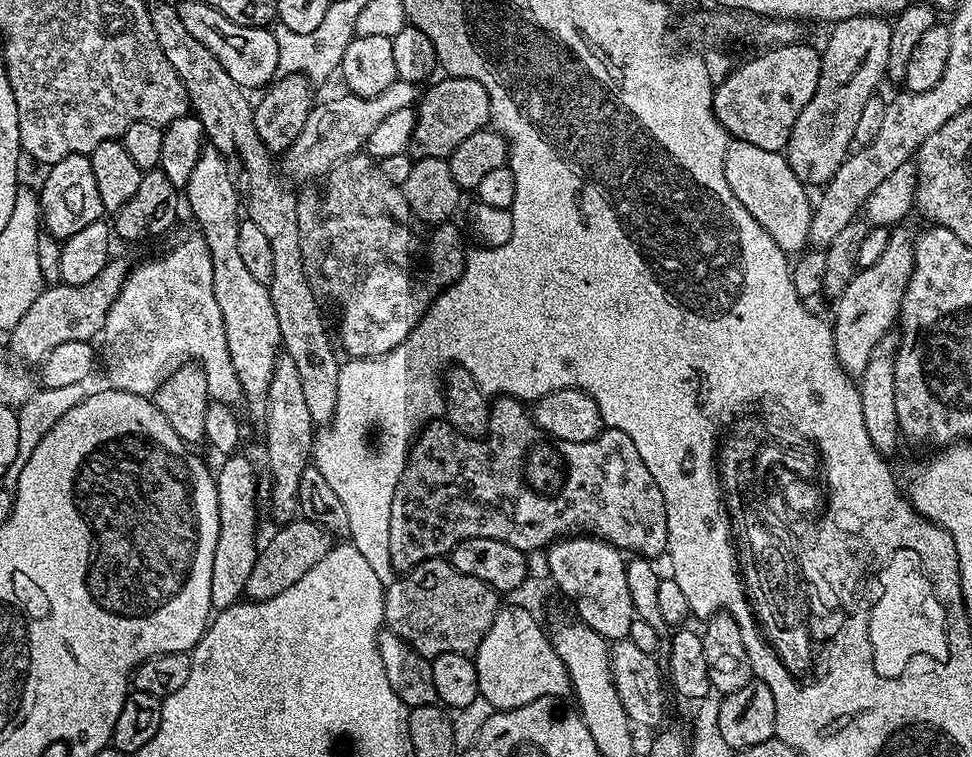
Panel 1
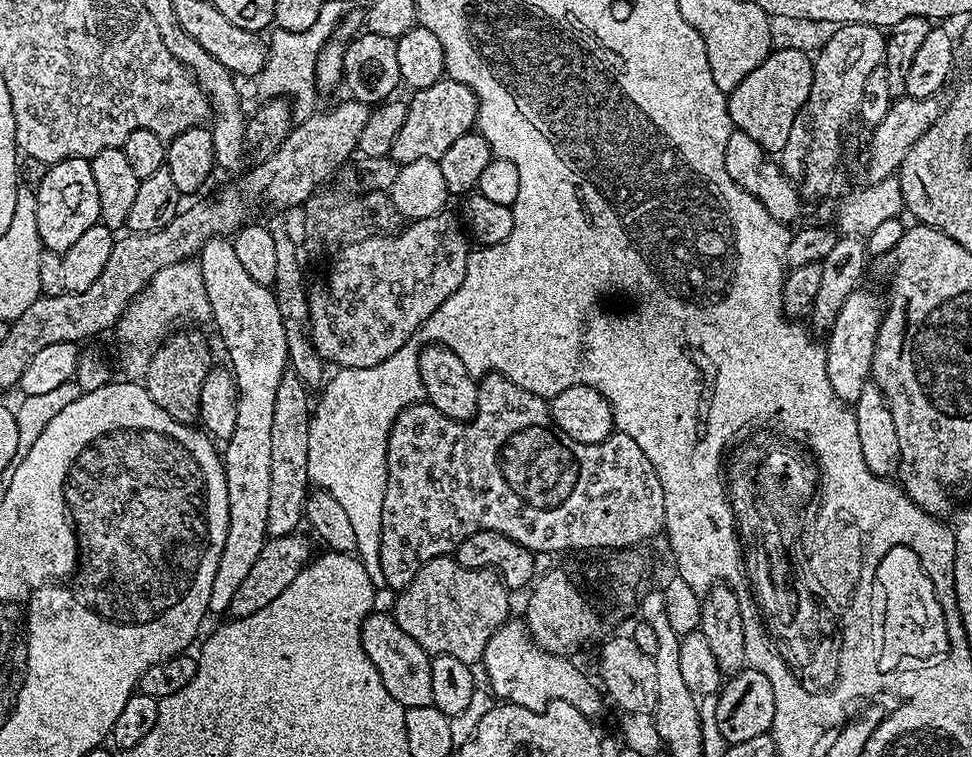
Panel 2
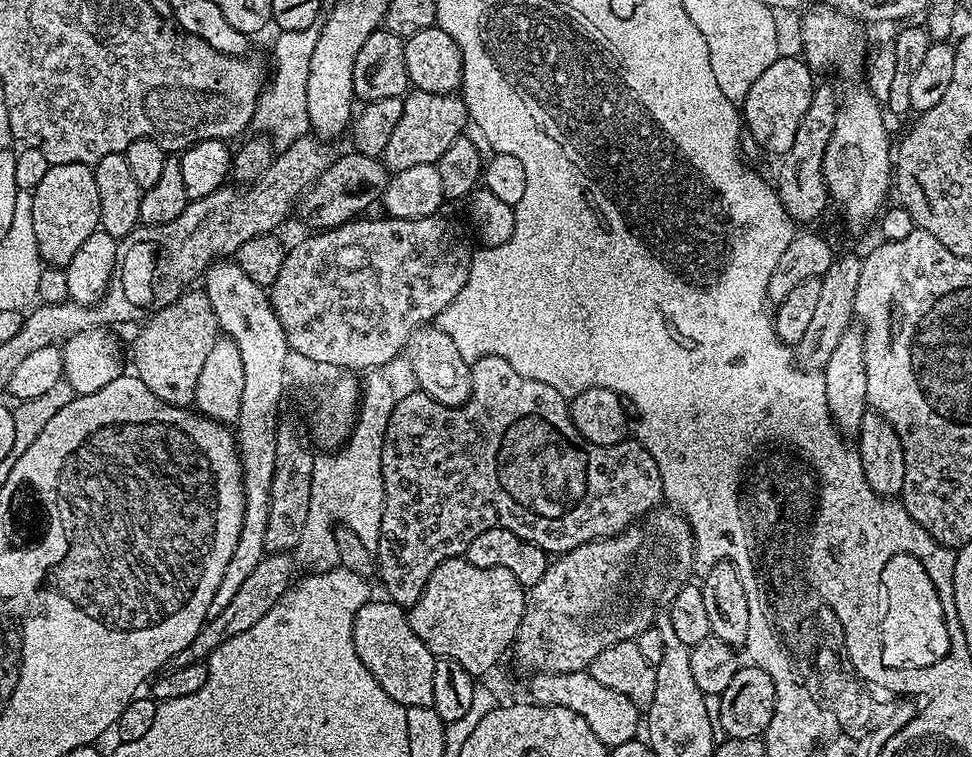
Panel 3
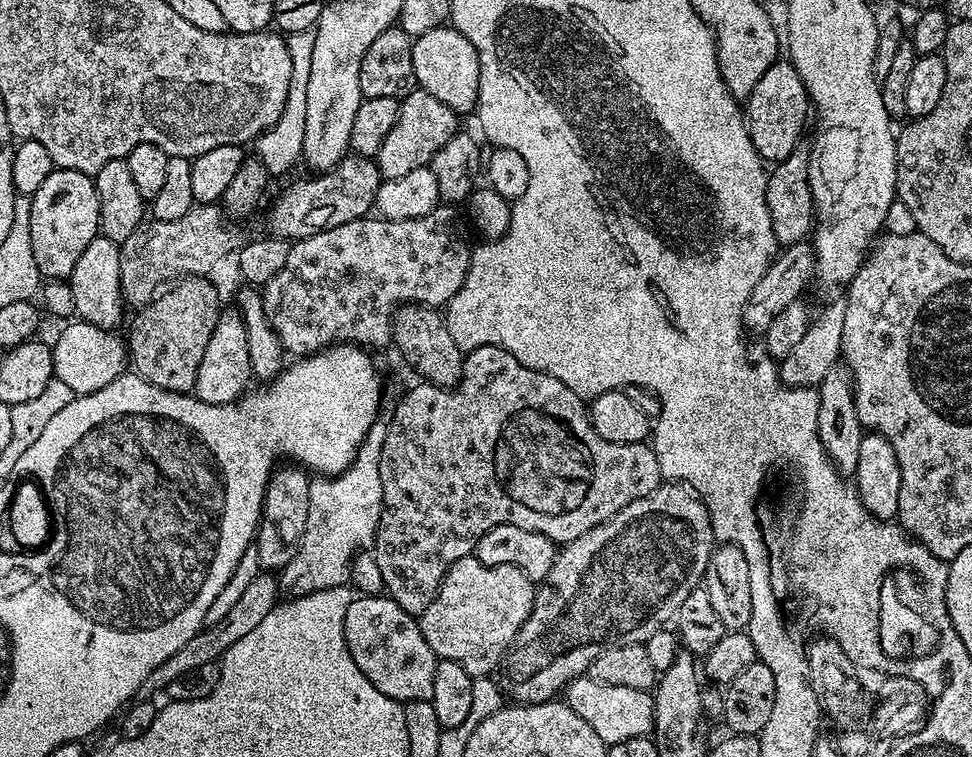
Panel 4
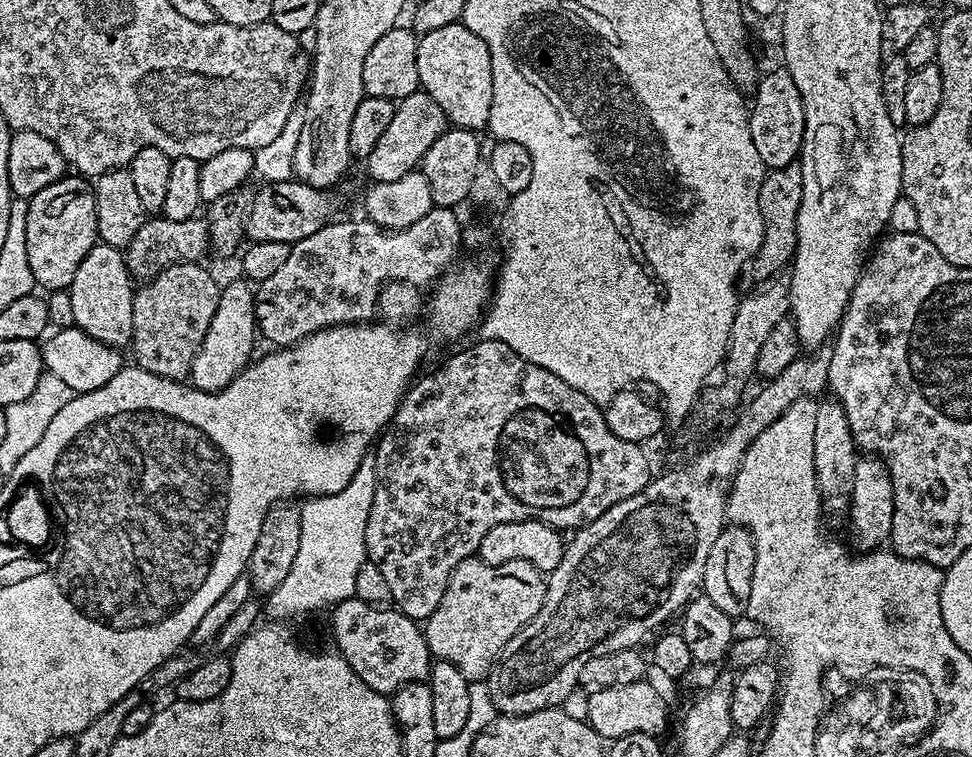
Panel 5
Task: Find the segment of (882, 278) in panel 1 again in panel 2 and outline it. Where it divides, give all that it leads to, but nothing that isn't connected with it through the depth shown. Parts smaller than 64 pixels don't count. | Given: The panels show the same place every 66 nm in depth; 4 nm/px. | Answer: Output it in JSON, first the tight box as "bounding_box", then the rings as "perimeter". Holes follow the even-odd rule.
{"bounding_box":[826,287,885,402],"perimeter":[[[867,287],[856,289],[850,298],[846,298],[846,306],[842,306],[841,313],[834,322],[831,332],[826,336],[826,372],[830,374],[830,384],[834,386],[834,392],[838,398],[846,402],[855,402],[862,394],[862,390],[872,380],[872,363],[874,362],[874,346],[878,338],[880,323],[884,317],[885,301],[876,292],[867,292]]]}

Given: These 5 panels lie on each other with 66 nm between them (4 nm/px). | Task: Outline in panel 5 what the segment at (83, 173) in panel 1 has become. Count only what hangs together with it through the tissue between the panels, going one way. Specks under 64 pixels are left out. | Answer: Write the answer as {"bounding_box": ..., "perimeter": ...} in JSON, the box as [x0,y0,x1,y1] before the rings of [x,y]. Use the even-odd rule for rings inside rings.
{"bounding_box":[26,174,98,290],"perimeter":[[[66,174],[58,182],[38,190],[26,210],[26,255],[30,274],[44,290],[67,290],[82,266],[82,258],[98,242],[96,235],[96,189],[79,174]]]}

